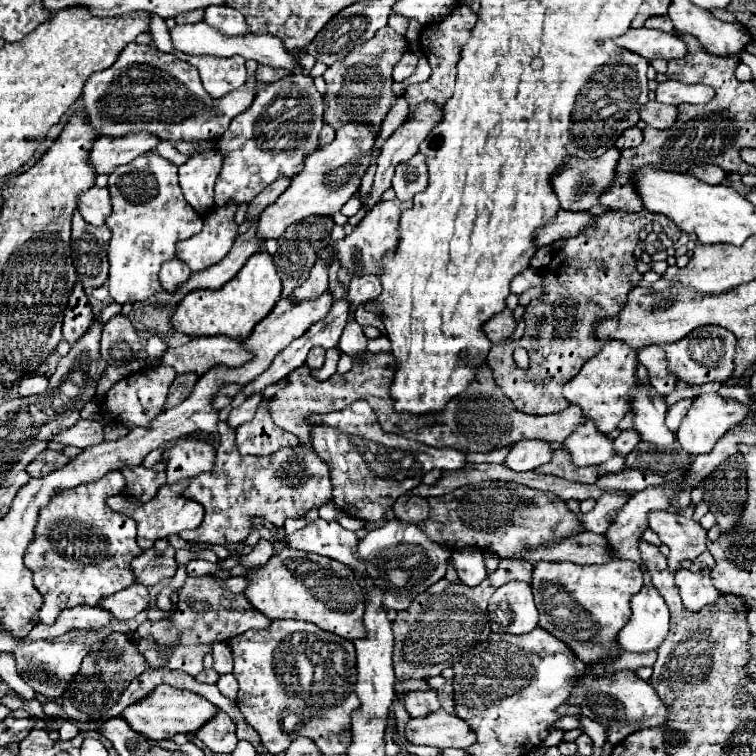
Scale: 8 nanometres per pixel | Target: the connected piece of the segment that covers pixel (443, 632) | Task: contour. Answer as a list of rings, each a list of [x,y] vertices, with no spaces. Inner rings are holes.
[[[502,558],[498,570],[488,574],[488,578],[474,588],[442,578],[426,592],[416,596],[414,604],[410,604],[410,608],[402,612],[396,612],[396,618],[392,622],[392,632],[396,640],[394,644],[396,680],[400,682],[422,680],[422,678],[428,680],[432,676],[442,674],[444,668],[454,666],[470,648],[474,648],[478,642],[490,636],[488,614],[486,614],[490,596],[502,584],[512,580],[530,582],[530,576],[532,576],[532,564],[524,560]]]

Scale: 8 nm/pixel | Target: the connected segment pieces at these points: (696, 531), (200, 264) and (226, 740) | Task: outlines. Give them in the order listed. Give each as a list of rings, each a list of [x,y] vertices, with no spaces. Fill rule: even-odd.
[[[656,510],[656,512],[650,512],[648,522],[650,522],[650,528],[660,536],[662,544],[670,548],[670,554],[668,554],[670,574],[674,574],[684,560],[693,561],[702,552],[706,552],[708,532],[692,518]]]
[[[226,204],[226,208],[214,206],[204,216],[202,232],[176,244],[176,256],[186,262],[192,272],[220,262],[230,252],[238,236],[238,224],[234,222],[236,208],[236,204]]]
[[[218,710],[214,714],[214,720],[206,722],[196,732],[196,738],[208,750],[212,750],[212,752],[224,752],[224,754],[230,754],[236,748],[236,744],[238,744],[236,724],[234,724],[234,720],[224,710]]]

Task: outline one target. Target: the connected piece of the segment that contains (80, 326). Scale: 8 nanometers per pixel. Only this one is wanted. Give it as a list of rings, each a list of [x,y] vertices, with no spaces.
[[[76,284],[70,300],[68,300],[68,308],[64,312],[64,340],[72,346],[76,340],[80,340],[86,334],[86,328],[90,328],[90,322],[94,322],[94,314],[92,314],[92,306],[88,302],[88,296],[82,290],[82,284]]]

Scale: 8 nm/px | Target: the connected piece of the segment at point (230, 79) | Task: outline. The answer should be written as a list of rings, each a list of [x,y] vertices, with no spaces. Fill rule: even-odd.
[[[173,50],[177,58],[190,62],[198,68],[204,90],[212,98],[222,98],[232,90],[238,90],[246,82],[246,60],[242,56],[232,58],[214,58],[210,55],[187,55]]]

